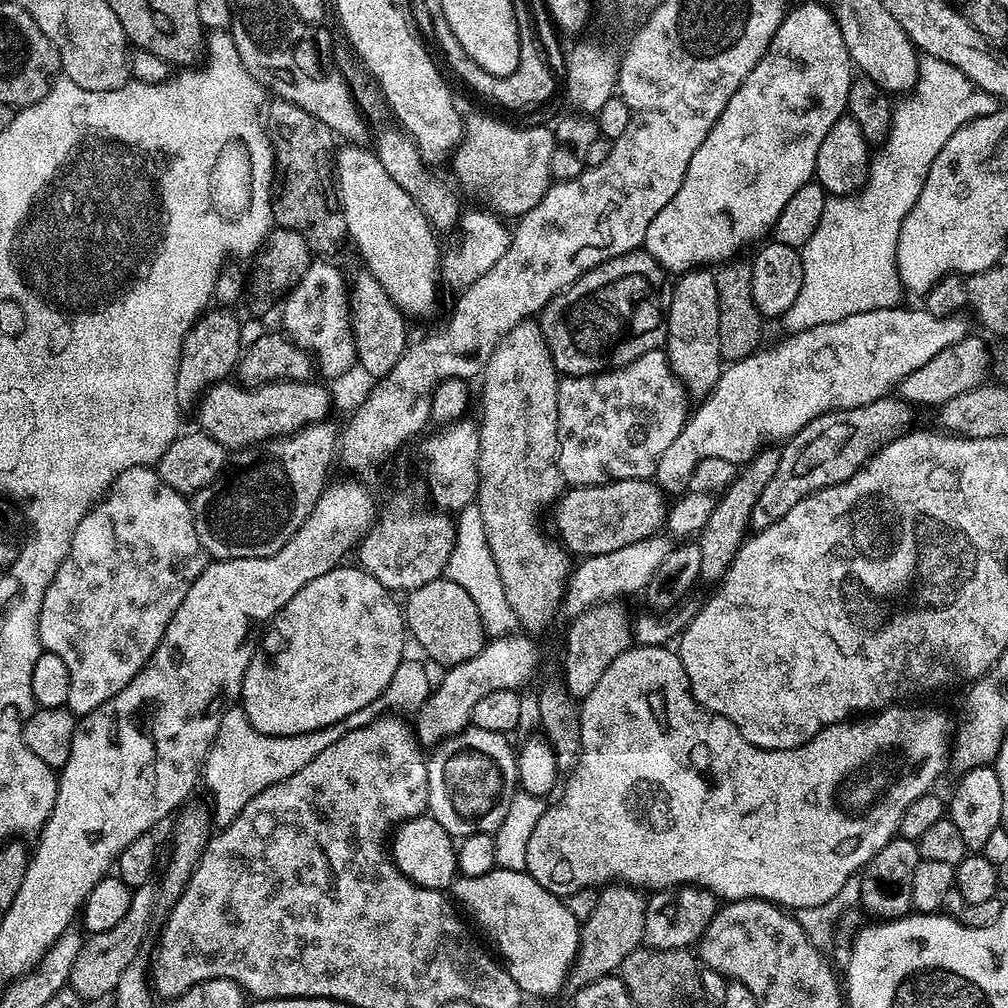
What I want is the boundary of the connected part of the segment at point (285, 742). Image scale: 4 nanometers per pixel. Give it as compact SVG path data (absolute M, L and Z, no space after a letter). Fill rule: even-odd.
M243 707L228 708L219 722L218 734L212 739L202 773L204 786L207 786L213 800L213 804L210 804L213 823L220 828L229 825L262 790L302 770L303 766L318 758L331 743L338 742L350 730L350 719L346 717L330 726L307 731L306 734L266 735L254 729Z

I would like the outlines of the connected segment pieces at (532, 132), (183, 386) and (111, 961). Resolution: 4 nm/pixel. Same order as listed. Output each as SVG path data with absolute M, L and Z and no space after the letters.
M468 116L464 125L464 138L456 145L450 156L450 165L456 171L460 184L472 192L481 192L488 201L487 207L501 217L519 218L525 216L548 193L552 179L552 155L556 138L551 127L515 128L512 124L503 124L492 116Z
M213 307L199 316L185 334L176 375L176 393L181 409L191 409L211 384L229 379L239 365L242 343L240 344L240 324L234 313L236 312L223 307Z
M149 882L135 889L130 898L130 910L118 926L111 930L91 933L81 943L78 958L74 958L70 987L83 1000L95 1002L99 996L111 997L120 985L122 974L141 955L140 947L148 936L148 927L152 924L152 915L158 912L158 888L155 883Z

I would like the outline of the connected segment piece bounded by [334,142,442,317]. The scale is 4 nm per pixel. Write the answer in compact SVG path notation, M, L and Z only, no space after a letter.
M348 142L343 146L345 148L337 147L334 152L334 188L338 193L338 203L344 209L347 239L356 243L364 259L363 267L380 283L382 290L386 290L400 311L409 317L422 316L436 304L436 284L442 255L441 247L436 246L437 233L414 198L410 198L410 194L406 194L406 190L402 190L402 186L398 186L390 174L386 174L386 166L382 166L371 147L360 148L364 146L356 142Z

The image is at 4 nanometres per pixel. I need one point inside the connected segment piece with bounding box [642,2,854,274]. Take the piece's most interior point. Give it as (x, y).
(763, 149)

